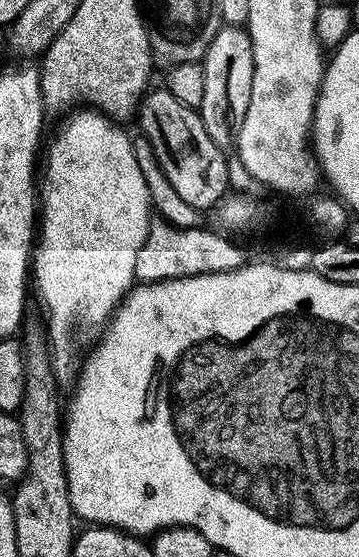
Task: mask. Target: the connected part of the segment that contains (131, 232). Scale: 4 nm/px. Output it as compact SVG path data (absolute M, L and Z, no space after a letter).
M83 108L72 111L68 118L57 130L48 150L45 166L43 168L43 178L39 180L39 235L37 245L34 247L34 255L31 259L31 274L33 284L39 292L41 302L45 308L46 337L49 340L49 349L52 356L52 370L56 374L58 383L72 383L80 373L83 365L84 352L81 348L81 334L93 330L101 324L106 325L114 312L124 301L125 295L132 290L137 280L137 262L139 248L142 247L143 241L147 238L147 232L153 223L153 207L151 203L150 190L146 181L145 168L139 164L135 154L133 144L128 134L120 127L114 119L103 114L95 108Z

